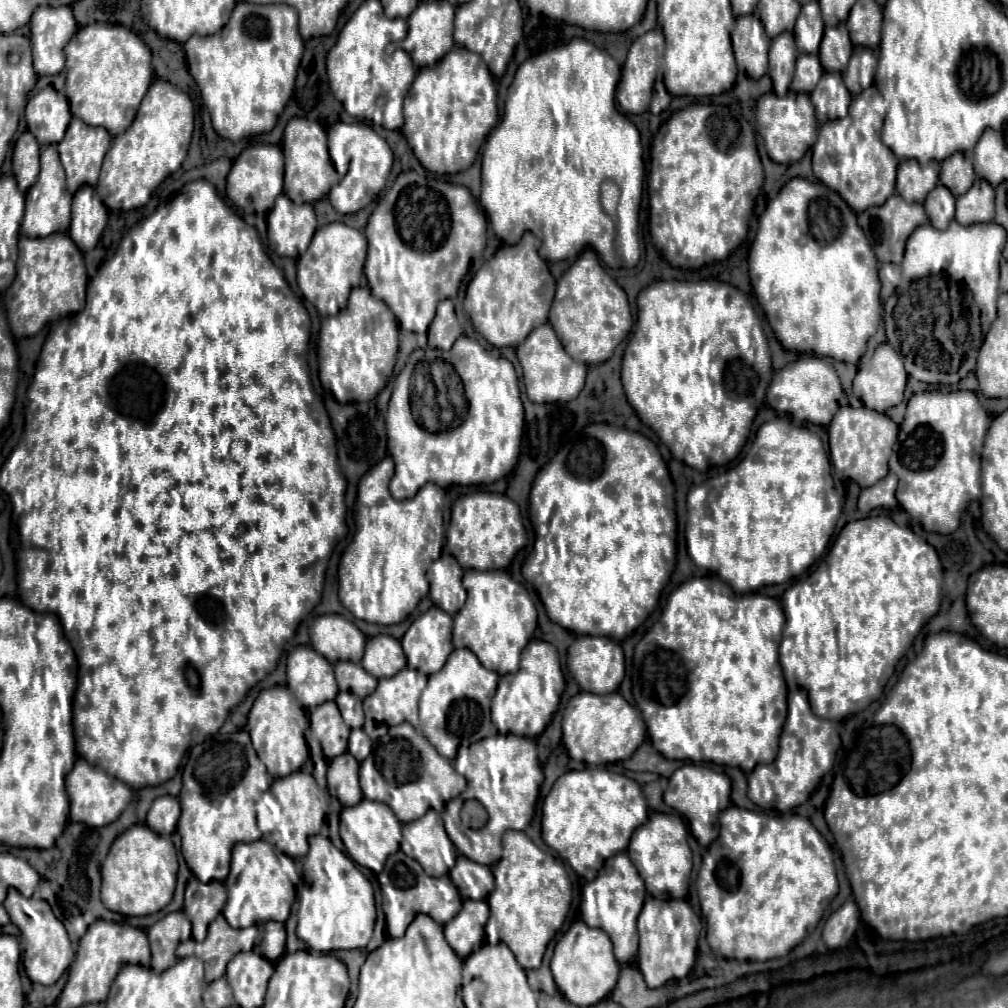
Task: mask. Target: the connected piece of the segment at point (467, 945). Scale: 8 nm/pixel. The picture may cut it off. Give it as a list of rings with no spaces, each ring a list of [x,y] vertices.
[[[466,899],[460,913],[444,925],[444,935],[448,945],[464,959],[484,941],[484,925],[488,921],[486,901]]]

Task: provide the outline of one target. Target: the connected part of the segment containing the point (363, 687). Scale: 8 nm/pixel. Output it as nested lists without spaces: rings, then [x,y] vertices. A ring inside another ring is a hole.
[[[338,661],[334,674],[339,691],[354,693],[358,697],[368,697],[374,693],[378,679],[362,669],[362,665],[352,661]]]

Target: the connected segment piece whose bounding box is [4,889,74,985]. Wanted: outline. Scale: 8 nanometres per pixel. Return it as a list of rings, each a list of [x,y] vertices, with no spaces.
[[[16,889],[8,891],[4,909],[8,911],[12,923],[22,933],[19,937],[20,944],[22,944],[22,963],[30,981],[42,983],[42,985],[56,983],[62,977],[62,973],[70,967],[70,963],[74,961],[74,951],[72,951],[72,945],[70,945],[70,939],[62,921],[54,917],[50,905],[44,899],[34,899],[34,897],[24,899]]]

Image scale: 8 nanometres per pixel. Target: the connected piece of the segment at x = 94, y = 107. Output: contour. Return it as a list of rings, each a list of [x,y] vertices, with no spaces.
[[[94,23],[78,29],[78,33],[66,45],[64,55],[66,55],[66,71],[68,71],[66,97],[70,101],[72,115],[86,121],[88,125],[100,125],[108,129],[112,137],[124,133],[128,125],[134,121],[138,105],[152,81],[152,53],[146,47],[146,43],[124,25]]]

